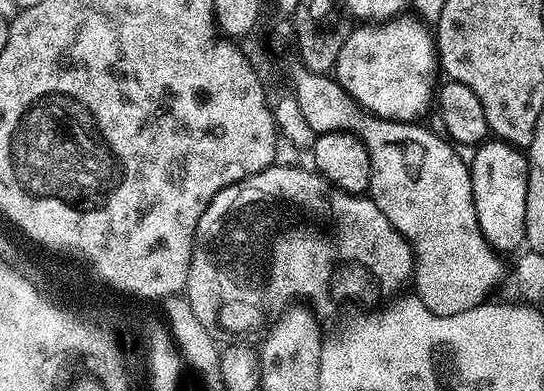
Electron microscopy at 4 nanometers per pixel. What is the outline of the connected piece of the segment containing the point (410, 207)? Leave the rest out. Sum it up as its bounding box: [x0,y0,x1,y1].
[288,68,503,316]

